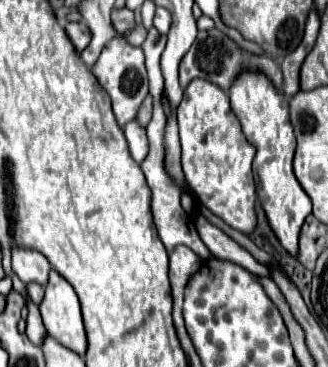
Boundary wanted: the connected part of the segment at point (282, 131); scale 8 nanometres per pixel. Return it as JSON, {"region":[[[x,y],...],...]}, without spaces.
{"region":[[[242,73],[234,85],[230,87],[230,105],[236,113],[244,137],[256,147],[254,155],[254,173],[258,179],[258,199],[266,213],[268,225],[278,237],[280,245],[292,255],[298,255],[298,235],[304,219],[312,213],[310,197],[298,185],[292,159],[296,149],[294,131],[288,119],[288,99],[282,91],[278,91],[262,73]]]}

